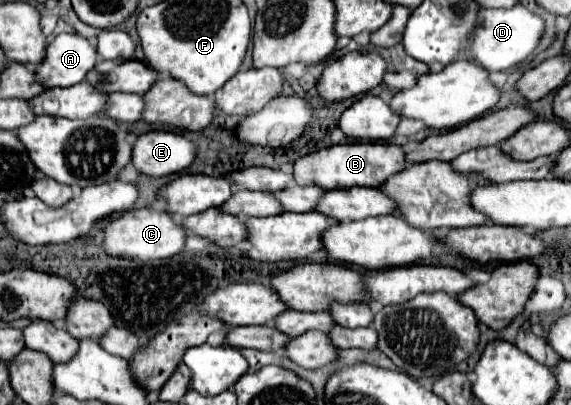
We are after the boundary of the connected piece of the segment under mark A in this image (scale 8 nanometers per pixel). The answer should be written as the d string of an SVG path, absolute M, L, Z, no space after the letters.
M59 34L47 46L47 56L37 70L37 80L45 88L73 86L73 84L79 84L81 80L85 80L85 76L91 72L91 68L97 66L99 60L101 60L101 56L97 56L95 42L91 42L79 34Z

